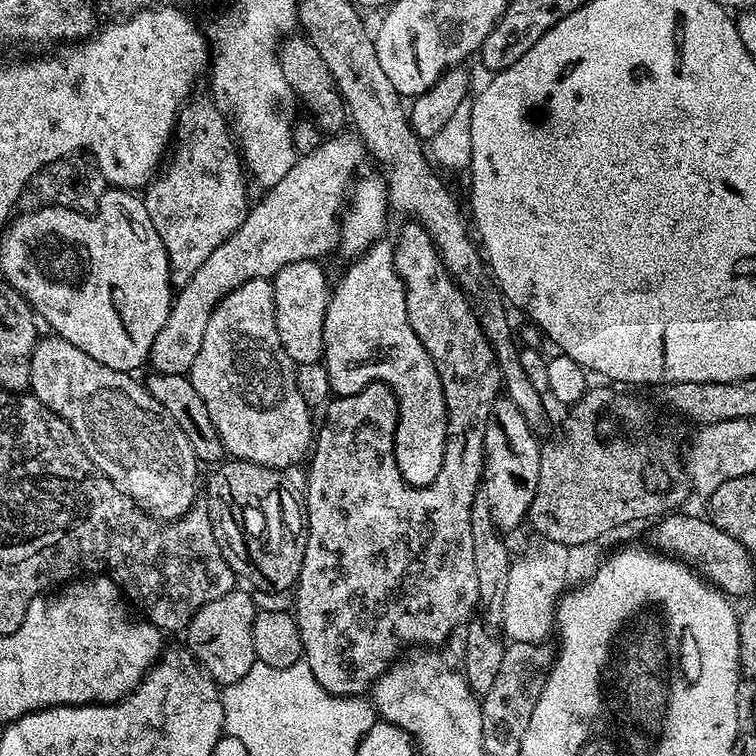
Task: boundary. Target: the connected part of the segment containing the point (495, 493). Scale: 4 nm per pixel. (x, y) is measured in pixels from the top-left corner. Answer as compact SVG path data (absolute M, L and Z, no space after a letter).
M506 398L497 399L492 407L492 419L485 430L484 474L482 496L489 504L493 522L501 533L525 523L538 484L538 464L541 441L537 433L522 418L518 406Z

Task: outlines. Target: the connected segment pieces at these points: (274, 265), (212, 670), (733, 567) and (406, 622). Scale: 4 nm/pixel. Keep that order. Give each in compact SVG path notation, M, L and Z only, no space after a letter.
M341 130L324 138L313 152L308 152L299 157L294 166L290 166L290 174L282 178L274 187L267 189L260 201L253 203L248 210L248 217L198 266L194 278L183 285L172 301L172 309L154 342L150 346L148 364L151 371L156 374L178 374L183 376L191 373L194 358L198 358L198 350L202 350L202 342L206 338L206 322L210 322L210 314L218 306L218 302L228 292L242 286L251 280L266 280L278 274L282 266L290 266L290 262L303 260L319 261L320 256L327 252L336 252L340 243L340 230L342 227L342 209L346 204L346 197L353 183L352 171L363 162L366 157L366 145L359 135L352 130Z
M234 590L222 598L214 598L214 602L206 602L186 629L187 647L204 671L220 686L246 678L250 666L258 663L254 650L254 618L258 605L252 601L250 593L240 591Z
M665 515L656 524L658 525L656 533L652 536L653 542L651 541L655 551L684 561L729 598L750 595L754 562L748 551L742 546L742 542L730 538L730 534L726 534L718 525L713 524L707 518L699 520L696 516L680 515Z
M368 384L353 396L336 396L327 405L328 413L324 421L319 421L318 431L314 436L314 447L310 452L312 469L308 472L308 496L306 492L306 536L303 541L306 554L302 562L300 579L294 589L296 608L294 615L298 622L298 630L302 634L304 647L303 659L308 661L310 670L318 682L332 696L363 697L372 685L393 667L394 661L401 655L403 644L428 644L424 646L440 646L444 639L456 627L467 625L473 619L472 611L476 603L481 603L482 597L478 590L478 570L474 566L474 534L468 536L471 530L469 512L460 512L464 508L464 496L456 500L456 492L448 496L448 484L431 484L429 488L411 488L402 478L402 470L398 470L396 461L396 438L398 435L398 421L400 409L396 403L396 395L386 384Z

